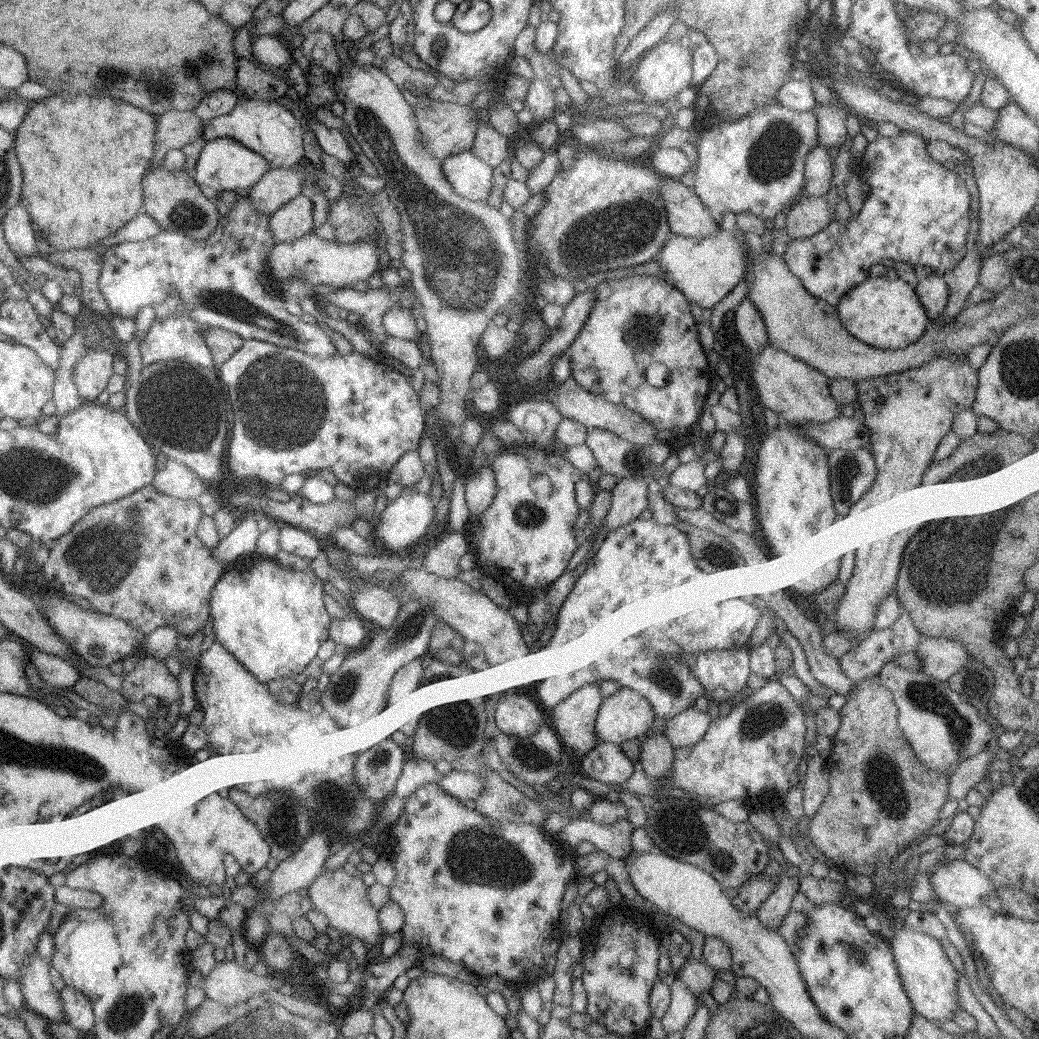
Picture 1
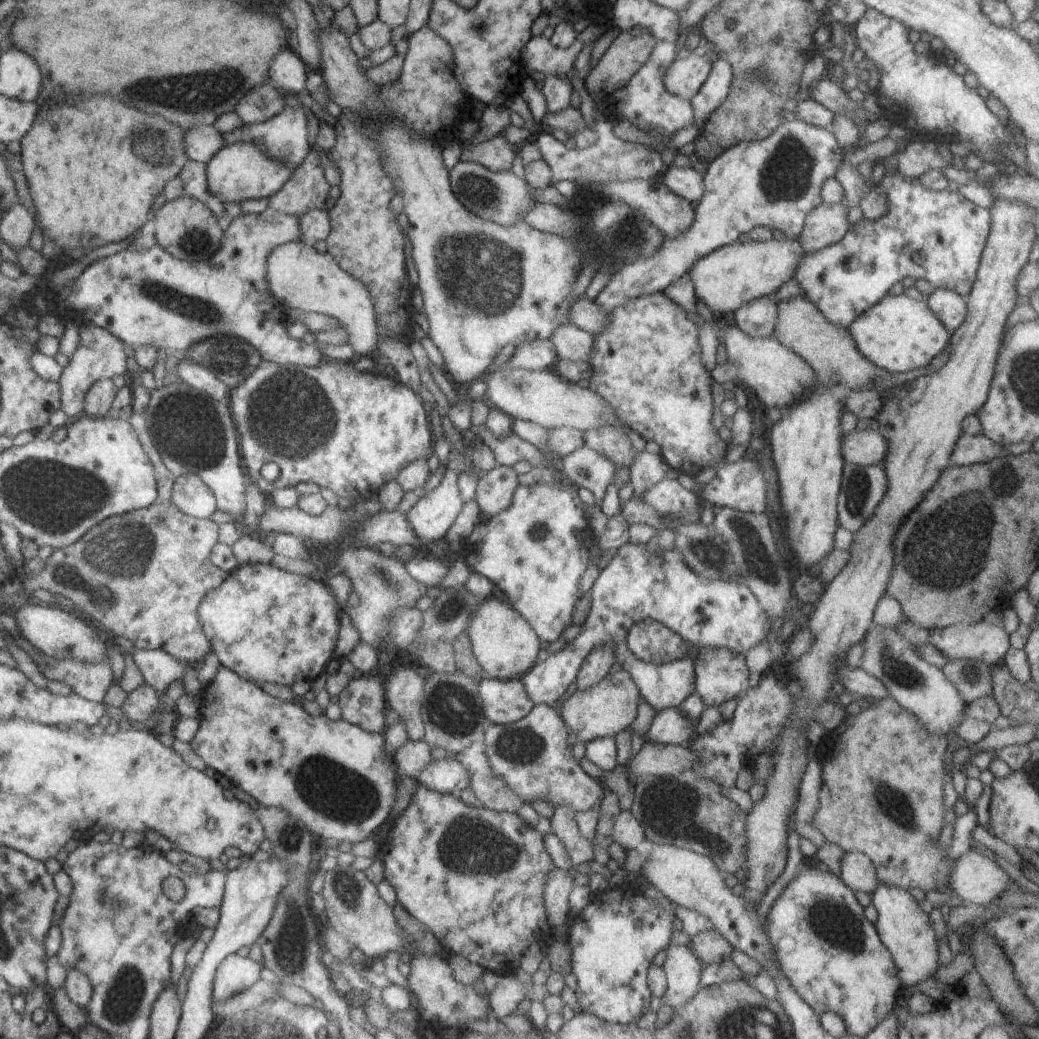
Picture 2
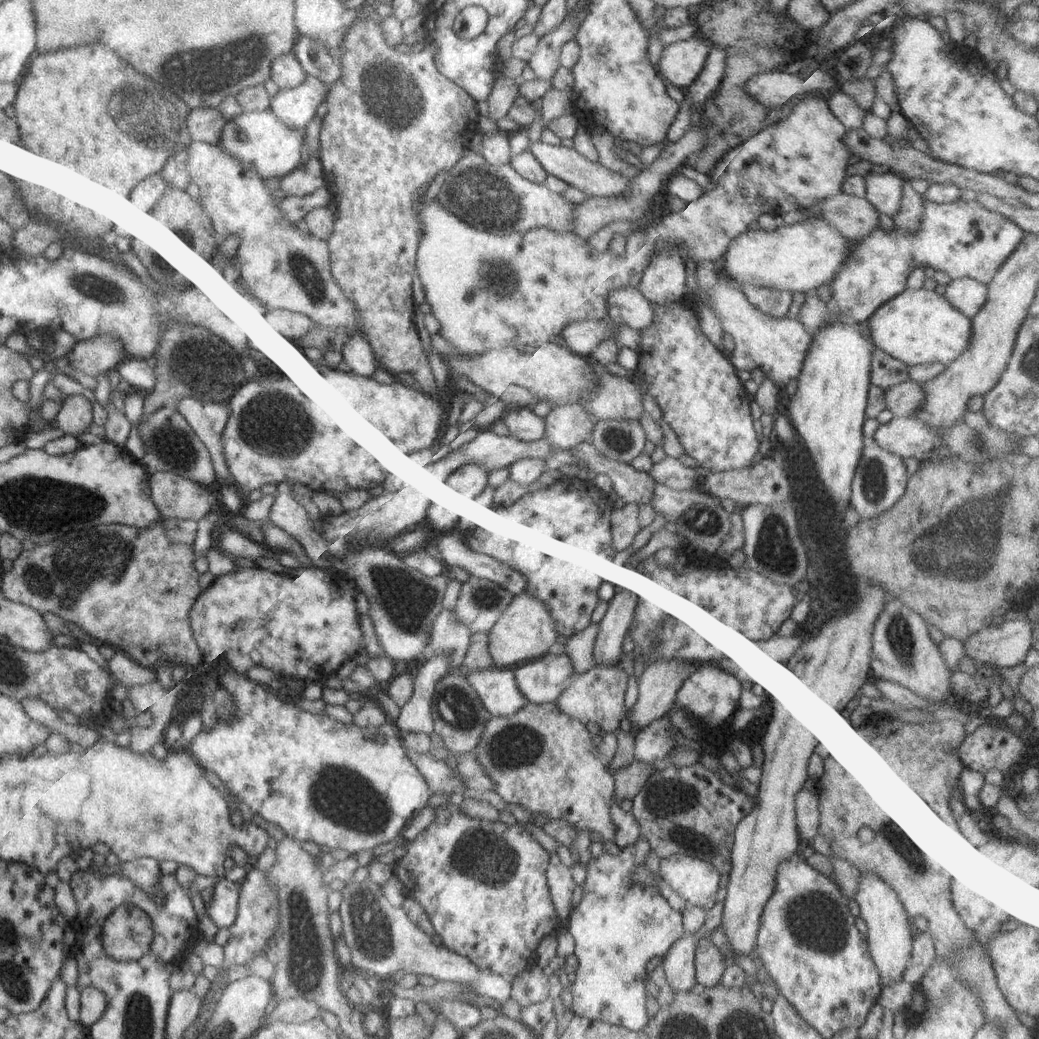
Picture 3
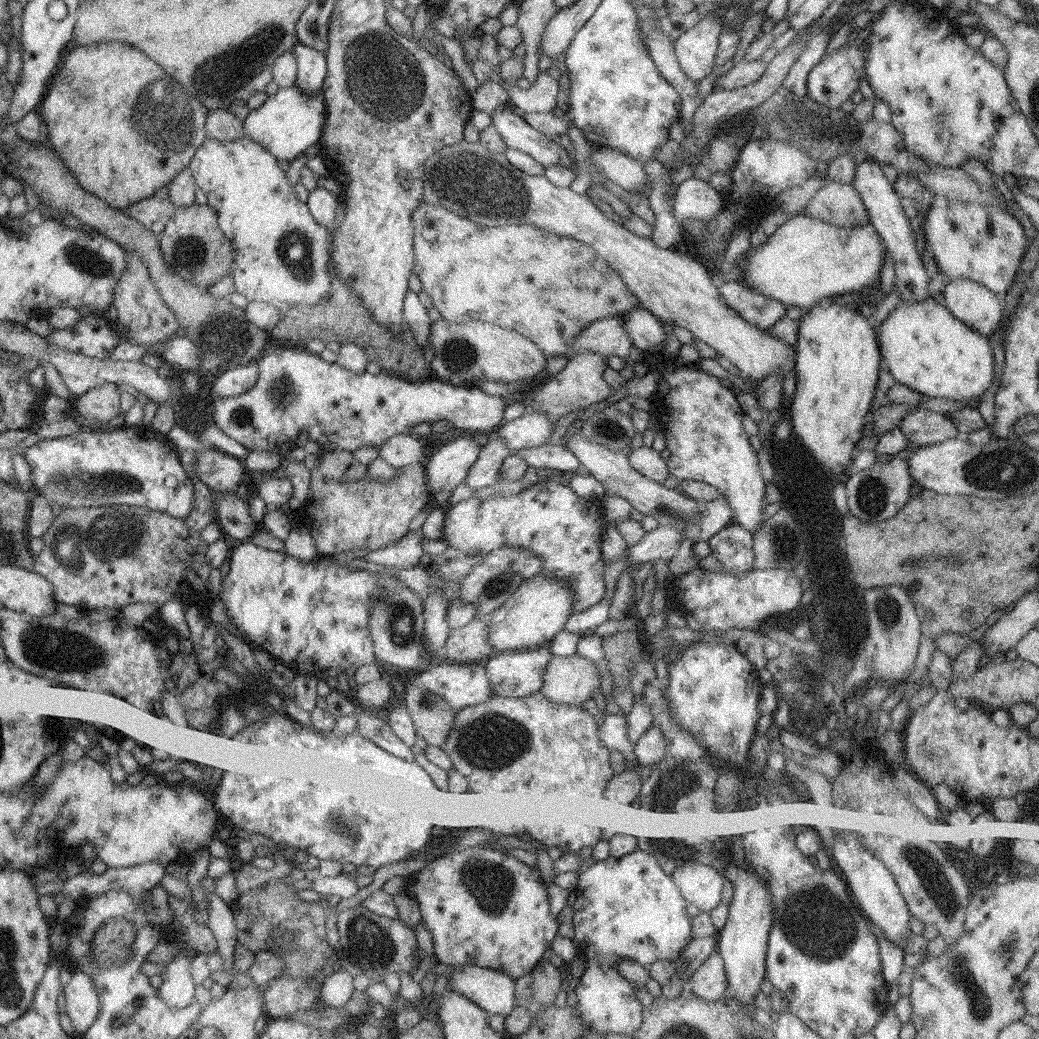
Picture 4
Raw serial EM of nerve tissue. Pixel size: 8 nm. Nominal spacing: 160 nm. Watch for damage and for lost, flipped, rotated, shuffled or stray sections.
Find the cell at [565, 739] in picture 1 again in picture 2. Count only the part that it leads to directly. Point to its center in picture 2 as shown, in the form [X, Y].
[597, 666]

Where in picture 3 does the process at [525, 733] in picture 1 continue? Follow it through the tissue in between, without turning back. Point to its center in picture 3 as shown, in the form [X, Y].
[497, 689]

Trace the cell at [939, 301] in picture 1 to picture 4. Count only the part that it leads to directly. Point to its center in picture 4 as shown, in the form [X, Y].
[972, 304]

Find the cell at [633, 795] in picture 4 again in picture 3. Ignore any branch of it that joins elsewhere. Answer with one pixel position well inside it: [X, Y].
[628, 783]

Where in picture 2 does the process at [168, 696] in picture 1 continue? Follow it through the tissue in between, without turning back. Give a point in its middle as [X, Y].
[142, 704]

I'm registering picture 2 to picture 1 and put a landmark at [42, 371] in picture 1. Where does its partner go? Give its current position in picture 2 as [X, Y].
[48, 388]

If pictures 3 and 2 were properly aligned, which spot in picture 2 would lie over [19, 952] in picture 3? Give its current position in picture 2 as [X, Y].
[12, 928]

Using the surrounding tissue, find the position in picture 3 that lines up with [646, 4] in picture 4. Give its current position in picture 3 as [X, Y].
[642, 5]

